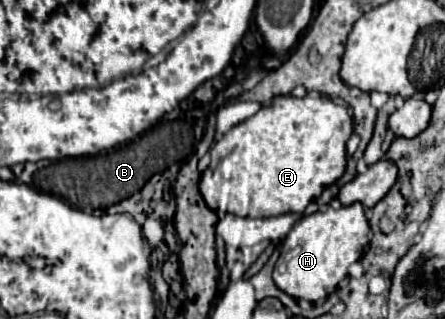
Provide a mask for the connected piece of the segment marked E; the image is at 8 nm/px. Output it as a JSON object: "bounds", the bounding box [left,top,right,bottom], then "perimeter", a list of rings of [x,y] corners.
{"bounds":[200,95,354,219],"perimeter":[[[292,95],[276,97],[270,107],[262,107],[254,117],[250,117],[244,123],[232,127],[218,143],[214,143],[214,147],[210,149],[212,163],[210,163],[208,171],[202,175],[202,179],[200,179],[200,193],[202,193],[204,201],[206,201],[206,205],[212,211],[216,211],[216,213],[232,213],[232,215],[254,217],[254,219],[260,219],[260,217],[276,217],[276,215],[284,215],[284,213],[304,213],[304,209],[308,207],[308,203],[312,203],[314,199],[318,199],[320,193],[328,185],[332,185],[336,179],[340,179],[344,175],[344,171],[346,171],[346,141],[348,141],[348,137],[352,133],[354,133],[354,123],[352,123],[352,117],[350,117],[346,105],[334,103],[332,99],[322,97],[322,95],[306,95],[304,99],[296,99]]]}

